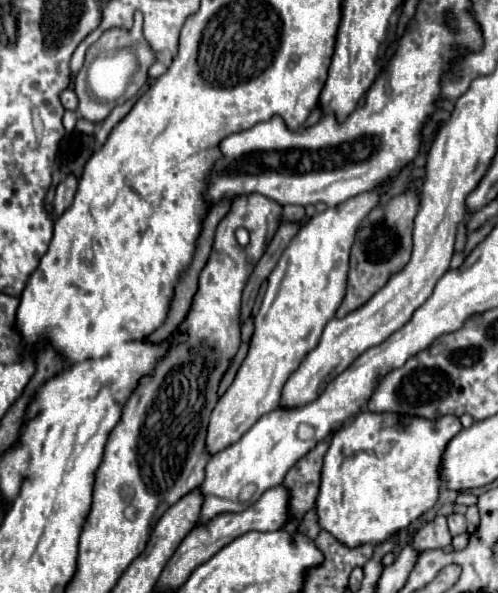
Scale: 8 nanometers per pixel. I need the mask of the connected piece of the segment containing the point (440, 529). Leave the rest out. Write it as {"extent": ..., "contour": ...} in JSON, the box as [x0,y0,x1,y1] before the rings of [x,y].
{"extent":[411,516,451,550],"contour":[[[437,516],[435,520],[427,522],[411,540],[415,550],[433,550],[433,548],[447,548],[451,544],[451,534],[447,530],[447,518]]]}

